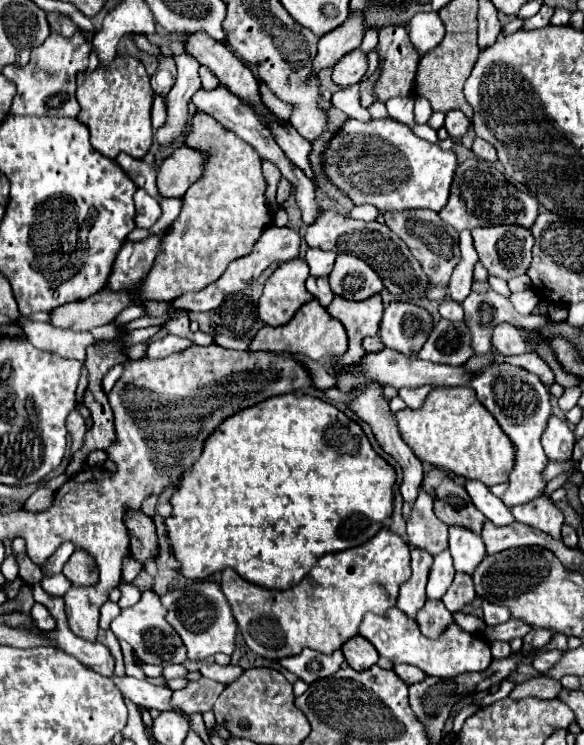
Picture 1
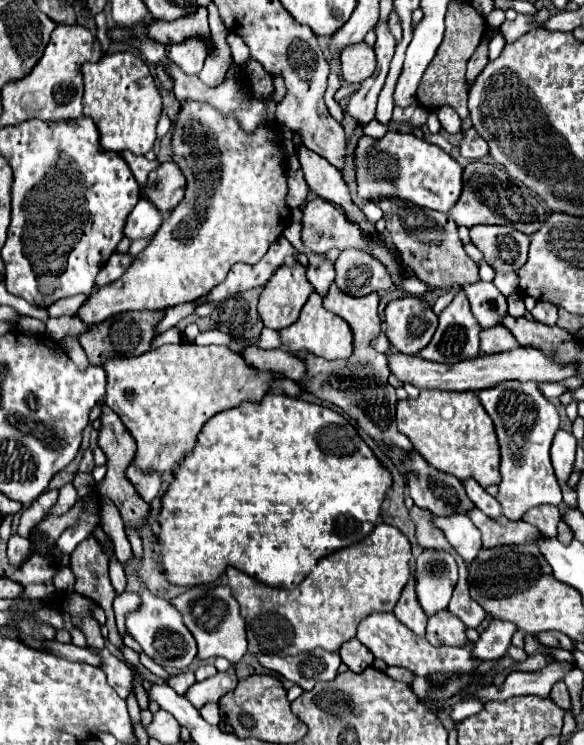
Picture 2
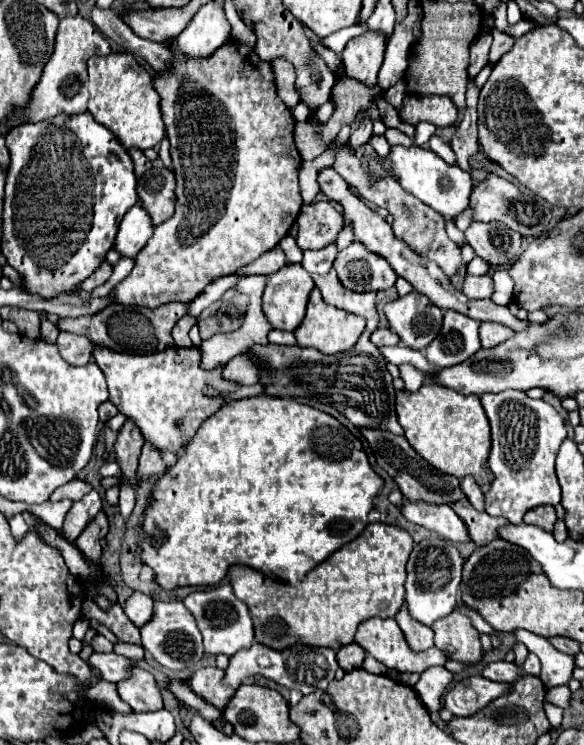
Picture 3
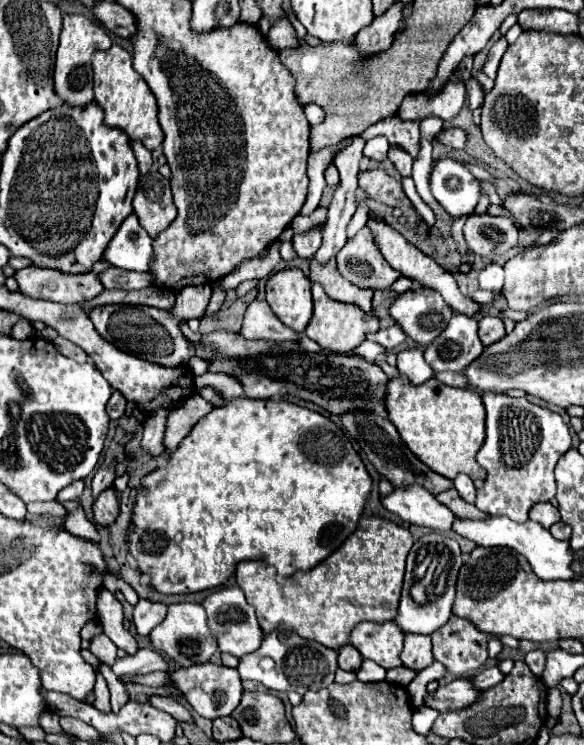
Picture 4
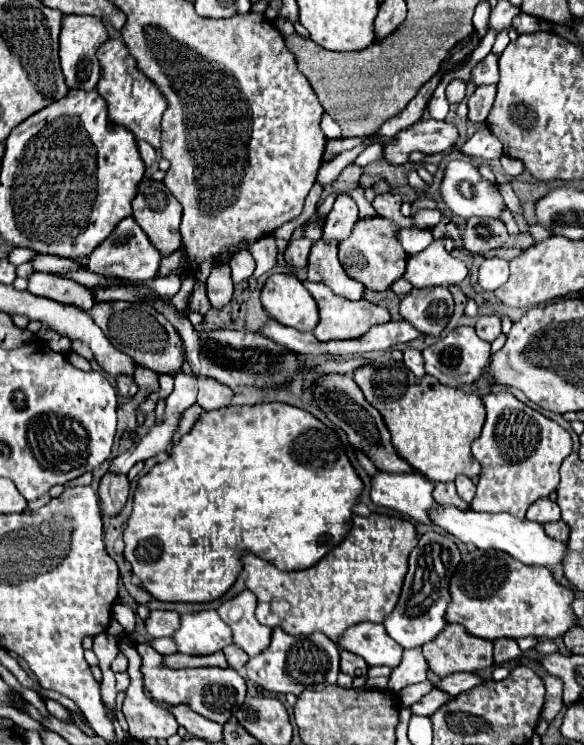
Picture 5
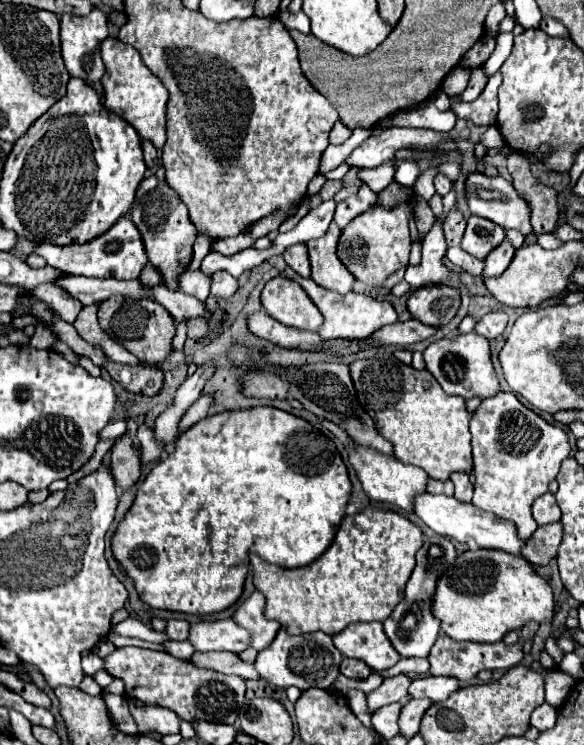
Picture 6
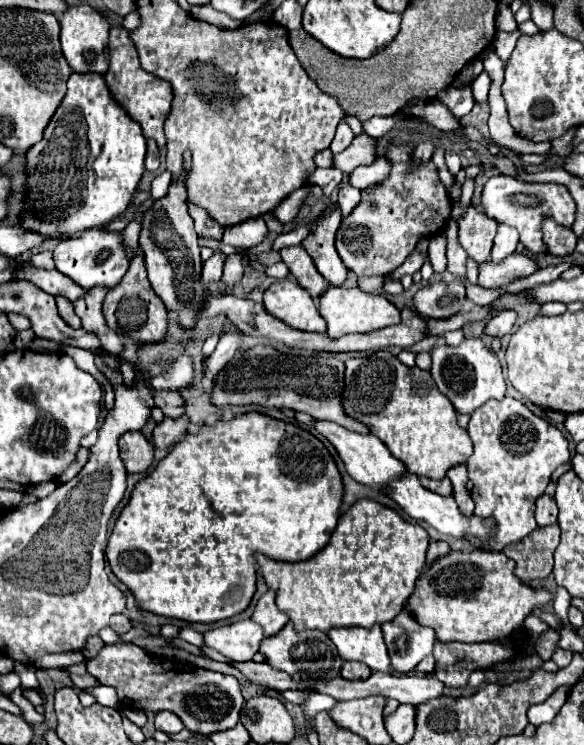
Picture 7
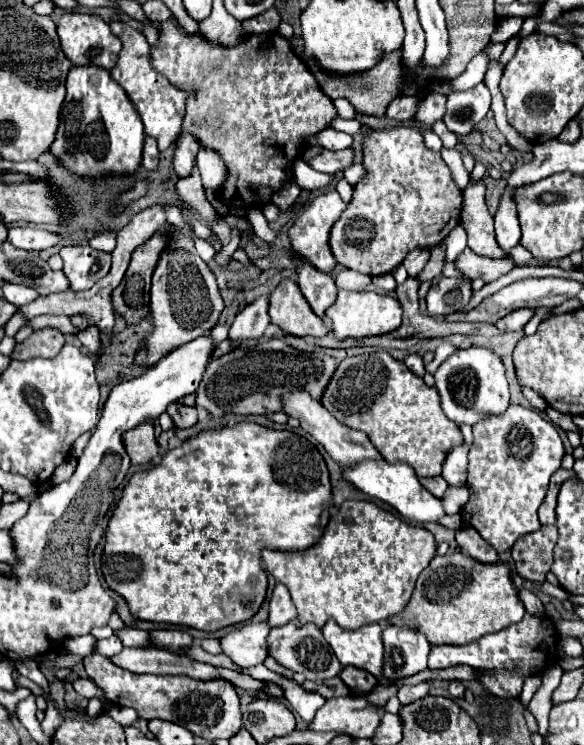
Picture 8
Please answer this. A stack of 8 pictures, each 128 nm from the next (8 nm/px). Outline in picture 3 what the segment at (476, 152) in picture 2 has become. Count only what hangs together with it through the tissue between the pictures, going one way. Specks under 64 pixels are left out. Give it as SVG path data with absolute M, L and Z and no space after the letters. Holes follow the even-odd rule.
M468 80L468 92L466 92L466 112L462 122L458 124L450 146L458 156L458 166L463 170L471 172L469 164L470 156L478 152L478 114L476 114L476 104L478 104L478 88L474 86L474 80Z

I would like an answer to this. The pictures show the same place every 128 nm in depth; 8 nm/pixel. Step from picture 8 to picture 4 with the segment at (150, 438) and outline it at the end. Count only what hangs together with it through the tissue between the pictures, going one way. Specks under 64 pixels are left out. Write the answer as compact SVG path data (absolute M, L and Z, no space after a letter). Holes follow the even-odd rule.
M106 488L94 500L94 520L96 520L96 524L110 526L118 518L118 514L120 514L120 506L118 506L116 490L114 488Z

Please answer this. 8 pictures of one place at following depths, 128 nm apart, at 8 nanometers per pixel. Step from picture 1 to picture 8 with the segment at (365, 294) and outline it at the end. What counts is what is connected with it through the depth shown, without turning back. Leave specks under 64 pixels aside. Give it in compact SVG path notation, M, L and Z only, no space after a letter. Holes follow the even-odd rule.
M392 128L392 130L368 130L362 142L364 156L364 178L354 186L348 208L330 228L330 248L334 258L350 270L378 276L392 272L402 264L404 256L414 248L434 248L440 244L450 230L460 222L462 190L456 186L450 168L442 160L440 152L426 148L422 132L414 128Z

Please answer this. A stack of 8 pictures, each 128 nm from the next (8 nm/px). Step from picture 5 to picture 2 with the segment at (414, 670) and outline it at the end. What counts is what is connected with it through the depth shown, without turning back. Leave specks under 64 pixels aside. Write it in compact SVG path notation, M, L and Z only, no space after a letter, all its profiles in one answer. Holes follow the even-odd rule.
M412 580L406 584L406 588L402 590L402 596L394 608L394 616L412 632L416 632L418 636L426 634L426 622L428 618L424 616L424 612L420 612L420 606L416 604L416 594L412 592Z

